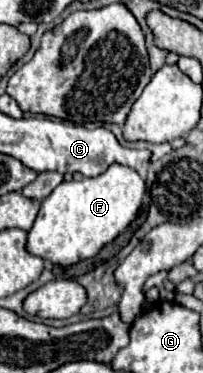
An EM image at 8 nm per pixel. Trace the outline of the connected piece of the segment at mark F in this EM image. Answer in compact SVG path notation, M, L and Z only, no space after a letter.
M110 165L98 177L82 181L62 181L48 199L42 201L34 227L28 231L28 251L56 265L74 265L94 257L106 243L112 243L138 215L146 193L146 181L136 169Z

